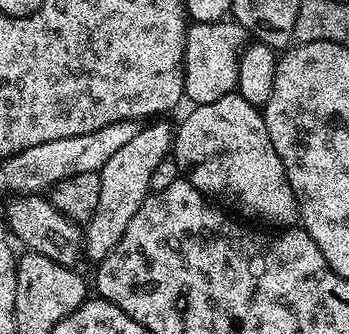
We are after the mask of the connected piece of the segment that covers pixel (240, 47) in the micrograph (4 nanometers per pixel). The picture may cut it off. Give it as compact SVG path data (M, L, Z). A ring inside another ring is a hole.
M232 18L190 23L185 29L184 99L190 100L188 103L196 106L230 95L236 89L239 62L246 47L245 27Z

